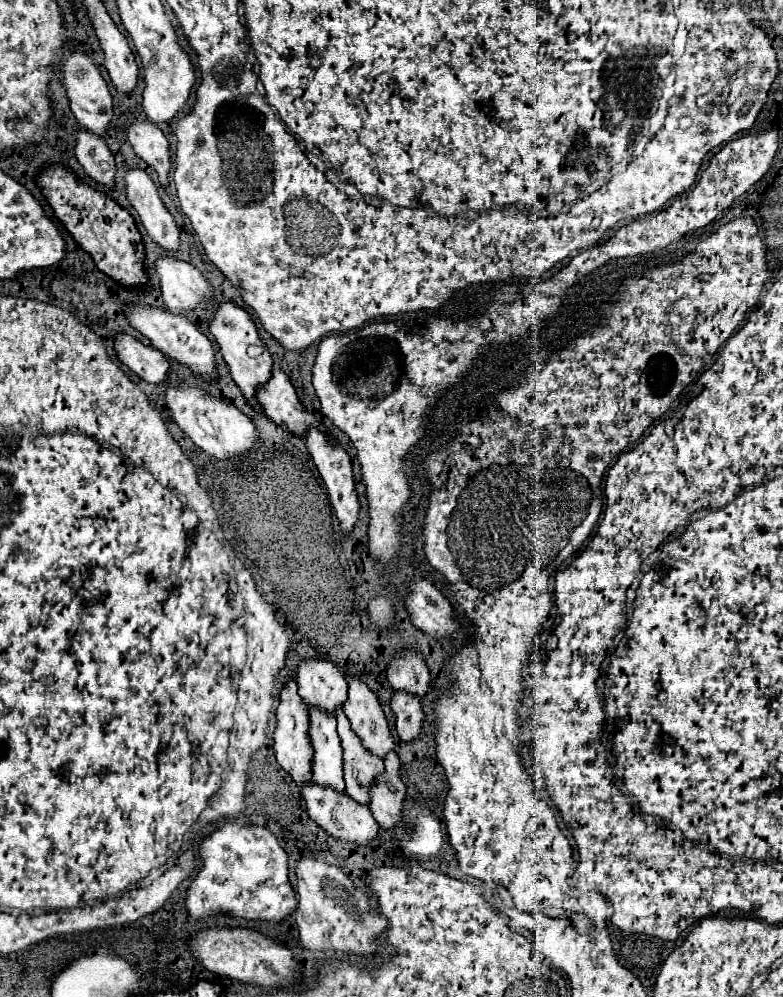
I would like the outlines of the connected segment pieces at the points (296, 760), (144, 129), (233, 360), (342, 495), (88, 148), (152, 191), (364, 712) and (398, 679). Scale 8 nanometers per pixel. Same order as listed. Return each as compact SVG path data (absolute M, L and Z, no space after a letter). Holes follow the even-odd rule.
M290 680L286 684L286 688L280 694L280 706L276 712L278 724L274 730L274 754L278 764L292 776L292 780L298 784L298 790L302 790L304 784L312 782L312 758L314 758L314 750L310 744L310 736L308 736L308 728L310 728L310 718L306 708L302 708L302 700L298 700L298 684L296 680Z
M136 122L128 128L128 140L134 152L158 172L158 180L162 188L168 188L168 172L170 172L170 144L162 130L152 122Z
M222 302L222 304L218 306L218 310L216 310L216 314L214 314L214 320L210 322L210 332L214 334L214 338L216 338L218 346L220 346L220 352L222 352L222 356L224 356L226 364L230 366L230 374L232 374L234 382L238 384L238 388L242 390L246 402L248 402L252 408L256 408L258 412L262 412L262 404L256 400L256 392L258 392L260 386L264 386L264 384L270 380L274 360L272 360L272 356L268 354L264 342L260 340L260 336L258 336L258 332L256 332L256 326L254 326L254 322L252 322L252 318L250 318L250 314L248 314L246 310L242 310L242 308L238 308L234 302ZM250 346L260 346L260 348L264 348L264 352L262 352L260 356L252 358L252 356L248 356L248 348L250 348Z
M312 428L308 434L306 434L306 446L310 450L310 456L314 460L314 464L318 466L318 472L324 480L324 484L328 486L328 498L330 498L330 504L336 512L336 518L340 520L340 528L342 528L342 534L344 538L350 538L350 532L358 520L358 510L360 510L360 504L358 504L358 496L356 496L356 486L354 486L354 476L352 476L352 464L348 460L348 454L346 450L334 442L334 444L328 444L328 438Z
M78 130L78 144L76 144L76 160L84 168L84 172L100 184L106 192L114 190L114 176L116 176L116 164L114 156L108 150L104 138L94 136L92 132Z
M134 168L126 174L126 196L142 218L148 236L168 254L176 254L180 248L180 230L172 214L162 204L158 196L158 186L144 170Z
M348 678L348 684L350 688L348 700L344 704L344 714L348 716L352 730L360 738L362 746L370 754L384 760L386 754L396 748L396 744L378 698L364 682L356 678Z
M404 650L396 660L388 664L388 682L394 690L408 692L412 696L426 696L432 688L432 676L420 654Z

